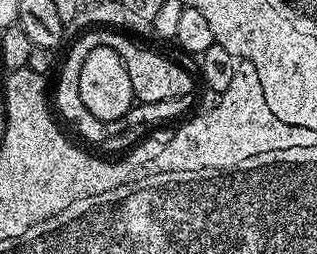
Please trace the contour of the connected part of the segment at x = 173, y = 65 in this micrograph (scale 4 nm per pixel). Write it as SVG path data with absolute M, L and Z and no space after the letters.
M88 30L74 41L75 44L67 52L67 57L62 57L61 67L58 69L59 81L53 84L53 108L64 121L70 116L79 116L79 75L81 62L85 62L85 54L97 46L109 46L109 50L117 50L125 62L125 70L129 70L129 82L133 82L133 94L136 101L141 104L149 102L169 102L169 98L191 96L194 93L196 77L186 72L175 60L146 48L143 44L134 44L133 41L119 30Z

